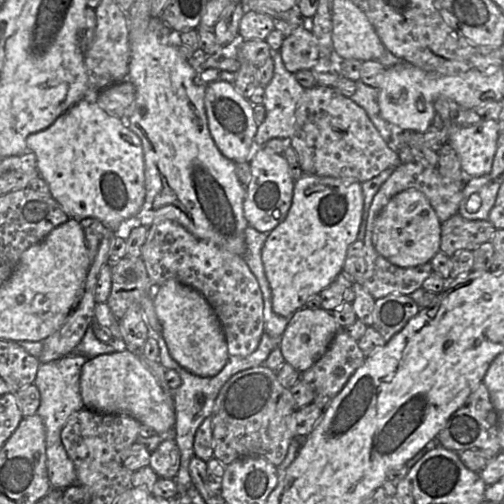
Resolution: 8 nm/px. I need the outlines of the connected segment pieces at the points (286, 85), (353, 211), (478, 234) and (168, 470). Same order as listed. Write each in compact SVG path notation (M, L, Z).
M272 51L274 74L265 87L266 116L258 125L254 137L257 147L263 146L272 138L292 138L295 133L295 111L305 89L297 82L295 75L289 72L283 63L280 52Z
M304 174L295 182L291 207L283 222L267 236L261 251L264 272L271 289L274 313L291 318L313 295L327 288L342 272L348 247L357 240L363 215L362 186L332 177Z
M457 213L441 225L440 251L448 257L460 250L473 251L489 242L495 231L489 220L468 220Z
M175 427L171 434L164 435L165 439L151 452L150 467L160 478L174 479L180 467L181 454L175 441Z

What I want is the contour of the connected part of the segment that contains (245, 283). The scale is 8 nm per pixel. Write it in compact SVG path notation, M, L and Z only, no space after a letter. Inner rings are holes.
M165 220L148 228L141 257L155 286L173 279L204 296L219 318L229 356L246 357L257 349L264 334L264 302L258 282L242 256L198 239L180 224Z

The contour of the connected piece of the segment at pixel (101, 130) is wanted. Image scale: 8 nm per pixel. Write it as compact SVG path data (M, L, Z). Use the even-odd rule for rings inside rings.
M87 97L79 100L70 109L60 115L49 127L30 134L26 139L26 146L28 151L36 155L37 170L39 175L48 183L51 196L59 203L69 218L78 221L84 218L96 218L100 220L107 229L115 232L123 221L135 217L142 208L145 201L146 189L144 154L141 140L130 128L125 127L119 118L113 117L102 110L97 105L95 97Z

